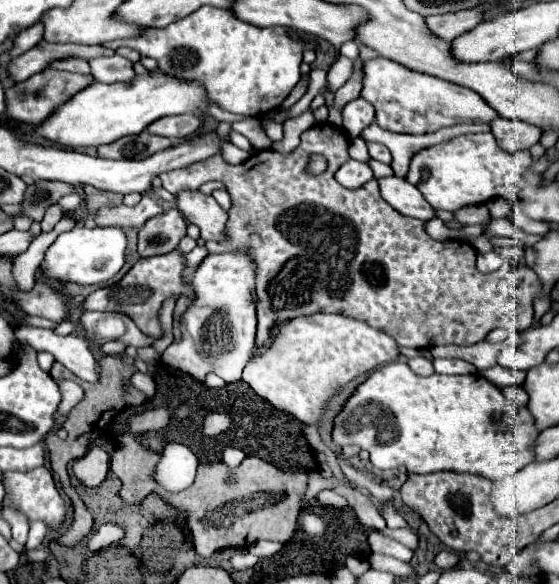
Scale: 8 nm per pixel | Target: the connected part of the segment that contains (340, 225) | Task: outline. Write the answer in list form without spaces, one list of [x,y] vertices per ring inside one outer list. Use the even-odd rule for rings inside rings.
[[[320,123],[320,125],[314,125],[312,129],[304,131],[302,137],[300,137],[300,145],[292,151],[292,153],[280,153],[280,151],[270,151],[270,149],[262,149],[254,155],[250,155],[244,163],[240,165],[228,165],[222,155],[212,155],[204,161],[198,161],[198,163],[192,163],[190,167],[184,167],[184,169],[174,169],[174,171],[166,171],[166,173],[160,173],[160,181],[162,181],[162,187],[174,195],[178,195],[180,191],[194,191],[198,189],[202,183],[206,181],[222,181],[228,195],[230,195],[230,209],[228,209],[228,233],[230,233],[230,241],[226,241],[224,245],[216,245],[214,241],[206,243],[206,249],[208,253],[234,253],[234,251],[248,251],[250,253],[250,259],[252,263],[256,265],[256,295],[258,295],[258,303],[256,303],[256,309],[258,309],[258,333],[256,333],[256,347],[254,347],[254,355],[268,343],[268,339],[272,337],[272,329],[294,319],[294,317],[300,317],[300,315],[310,315],[310,313],[342,313],[346,317],[352,317],[352,319],[360,319],[360,321],[366,321],[368,325],[376,327],[376,329],[382,329],[386,331],[398,345],[406,345],[406,347],[414,347],[414,349],[422,349],[422,347],[436,347],[436,345],[476,345],[480,341],[486,339],[486,335],[492,331],[492,329],[498,329],[498,327],[512,327],[514,331],[526,331],[528,325],[532,325],[532,315],[534,315],[534,301],[542,297],[542,283],[538,279],[538,275],[528,269],[524,263],[514,263],[512,267],[502,267],[490,275],[482,275],[480,271],[476,273],[476,251],[470,243],[464,243],[464,241],[458,241],[458,239],[446,239],[446,241],[434,241],[426,231],[424,231],[424,221],[420,219],[412,219],[412,217],[404,217],[400,215],[398,211],[394,211],[382,197],[380,197],[380,189],[378,189],[378,183],[376,179],[368,181],[366,185],[358,187],[358,189],[348,189],[344,185],[340,185],[336,179],[334,179],[334,173],[336,169],[348,159],[348,137],[344,137],[344,131],[342,129],[336,129],[328,123]],[[310,153],[322,153],[326,159],[328,159],[328,169],[318,175],[318,177],[312,177],[312,175],[306,175],[304,173],[304,167],[308,163],[308,157]],[[268,189],[276,189],[284,195],[284,201],[282,203],[272,203],[268,197],[266,197],[266,191]]]

